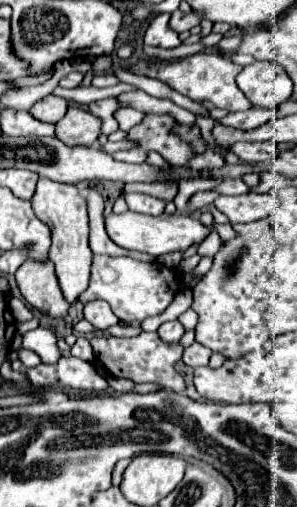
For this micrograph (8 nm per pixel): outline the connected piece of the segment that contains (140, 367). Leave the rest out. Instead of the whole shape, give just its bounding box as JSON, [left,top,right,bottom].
[91,332,185,392]

